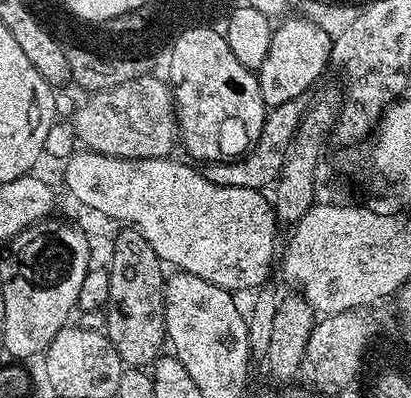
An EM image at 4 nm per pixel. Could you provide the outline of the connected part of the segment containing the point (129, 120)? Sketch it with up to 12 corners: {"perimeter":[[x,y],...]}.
{"perimeter":[[83,54],[75,137],[114,158],[177,146],[171,87],[147,62]]}

